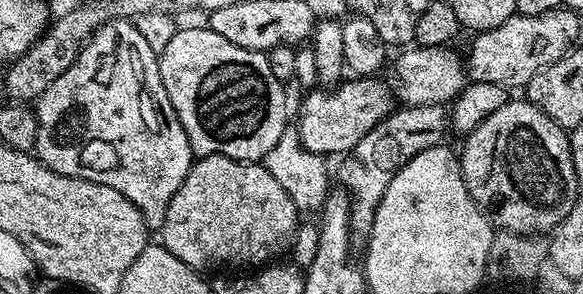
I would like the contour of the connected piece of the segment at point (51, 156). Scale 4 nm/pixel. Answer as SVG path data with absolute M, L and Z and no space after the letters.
M109 19L93 33L78 59L35 102L38 135L34 156L50 171L67 177L86 179L114 187L144 216L149 230L159 230L166 219L166 207L174 199L174 191L182 187L182 179L190 171L194 154L186 139L186 131L162 87L160 62L152 59L148 65L148 81L152 84L152 97L144 93L144 61L140 51L147 50L147 43L131 20Z

